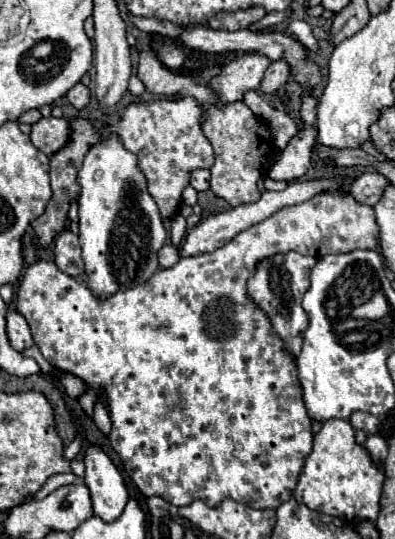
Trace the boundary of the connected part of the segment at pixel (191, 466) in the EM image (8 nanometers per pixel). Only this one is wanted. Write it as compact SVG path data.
M323 193L315 195L315 199L309 199L299 205L285 207L277 213L273 213L269 219L241 231L235 239L225 243L223 247L211 251L211 253L201 253L195 257L181 257L179 263L171 269L159 269L147 283L141 283L139 287L133 287L131 291L125 291L119 295L113 295L107 299L107 303L99 303L91 291L87 291L87 285L75 281L73 277L61 273L53 261L37 261L29 265L23 273L19 291L17 291L17 311L27 319L35 345L41 349L43 357L85 383L89 383L99 397L105 399L109 417L111 417L111 433L109 441L111 447L119 453L125 471L129 477L135 481L139 491L145 497L163 497L171 505L183 507L193 503L195 499L205 501L209 507L219 507L223 499L231 497L239 503L247 503L251 507L259 509L277 509L281 503L291 499L297 479L301 475L301 469L305 465L305 457L311 453L311 443L313 443L313 433L311 433L311 419L307 419L307 411L303 411L303 399L299 399L299 379L295 375L297 365L283 355L283 343L271 335L271 323L263 319L263 311L247 299L247 279L255 273L257 261L277 255L277 253L287 253L287 251L299 251L303 255L311 257L325 257L331 253L351 253L355 249L375 249L379 241L379 225L375 219L375 211L369 205L357 203L349 193Z

